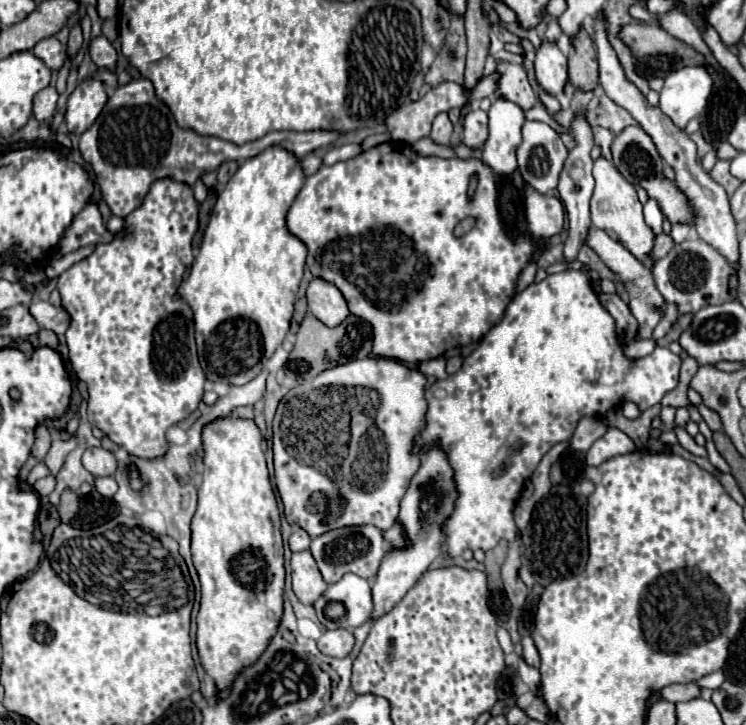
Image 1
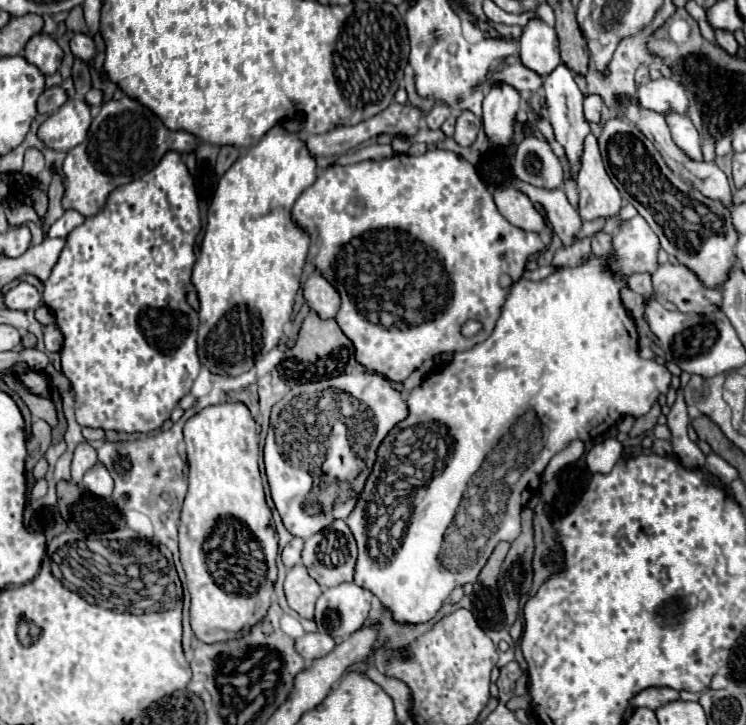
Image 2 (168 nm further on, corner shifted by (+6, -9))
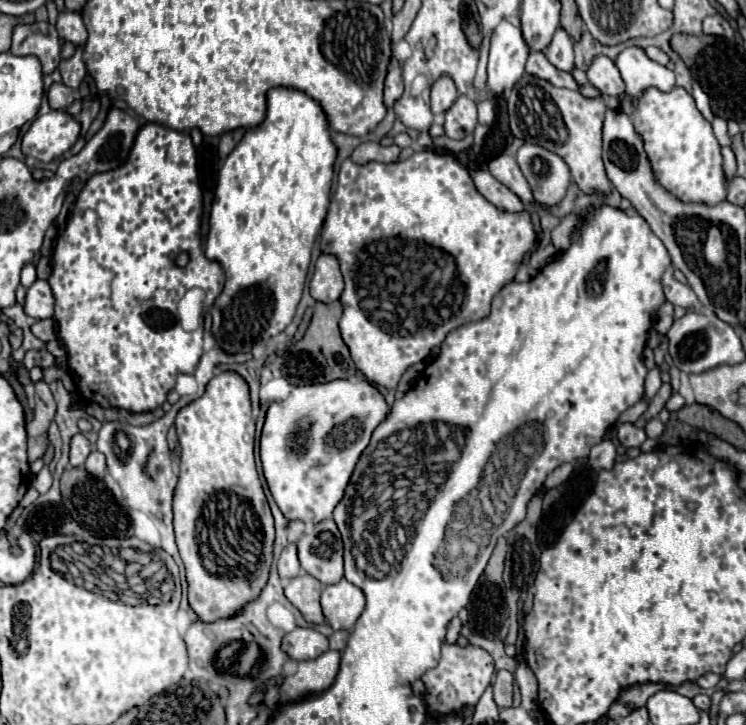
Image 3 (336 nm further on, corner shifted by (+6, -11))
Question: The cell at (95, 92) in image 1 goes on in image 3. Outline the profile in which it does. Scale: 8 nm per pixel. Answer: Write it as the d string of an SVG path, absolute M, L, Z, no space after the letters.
M52 110L32 122L22 138L22 152L40 162L52 162L74 146L78 134L80 124L68 112Z

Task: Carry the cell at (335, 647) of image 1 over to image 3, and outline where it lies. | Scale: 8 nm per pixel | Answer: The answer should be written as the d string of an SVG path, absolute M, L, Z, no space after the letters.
M296 626L282 638L282 650L296 662L314 660L328 650L328 638L314 628Z

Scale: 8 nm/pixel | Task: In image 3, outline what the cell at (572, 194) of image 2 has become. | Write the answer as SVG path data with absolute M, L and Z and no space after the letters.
M570 214L570 216L562 218L562 222L550 232L552 244L554 244L554 248L556 248L558 252L562 252L562 250L566 250L566 248L570 246L570 234L572 234L576 222L580 222L578 214Z

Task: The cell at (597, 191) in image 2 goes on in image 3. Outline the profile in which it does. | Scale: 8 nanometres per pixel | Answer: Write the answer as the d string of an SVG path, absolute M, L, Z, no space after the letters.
M524 72L522 80L518 80L510 92L506 92L506 102L510 130L516 138L558 154L570 166L572 178L582 192L610 192L610 180L602 164L602 122L608 110L602 96L586 98L580 92L556 88L546 80L538 80L538 76Z

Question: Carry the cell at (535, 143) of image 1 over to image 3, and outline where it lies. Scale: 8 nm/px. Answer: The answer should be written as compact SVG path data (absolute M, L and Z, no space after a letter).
M524 144L516 152L516 162L538 204L552 208L562 202L572 176L568 164L558 154L536 144Z

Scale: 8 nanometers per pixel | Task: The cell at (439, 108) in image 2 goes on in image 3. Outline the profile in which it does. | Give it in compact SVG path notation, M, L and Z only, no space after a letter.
M440 76L432 84L432 112L434 114L444 114L454 100L458 98L458 90L454 88L454 80L450 76Z

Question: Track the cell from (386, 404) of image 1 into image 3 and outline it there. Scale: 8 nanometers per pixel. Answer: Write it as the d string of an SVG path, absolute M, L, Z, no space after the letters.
M358 378L296 386L286 400L270 404L260 434L260 460L268 488L288 520L318 524L332 518L332 510L342 500L362 450L368 446L374 428L388 416L388 410L384 396L370 382Z

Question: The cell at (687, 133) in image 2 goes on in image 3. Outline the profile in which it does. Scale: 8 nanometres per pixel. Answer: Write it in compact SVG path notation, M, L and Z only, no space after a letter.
M674 86L670 92L662 92L658 88L648 88L642 96L634 98L634 108L628 112L634 130L642 136L646 156L650 156L650 168L654 168L654 178L670 190L682 202L702 202L702 204L718 204L726 200L726 176L722 168L722 152L720 144L712 132L710 122L700 114L694 104L694 98L682 88Z

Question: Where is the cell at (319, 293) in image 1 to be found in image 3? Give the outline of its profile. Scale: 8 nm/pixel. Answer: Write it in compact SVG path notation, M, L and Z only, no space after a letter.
M322 254L316 260L314 276L310 280L312 298L318 302L324 302L324 304L330 304L340 298L342 290L344 290L344 282L342 282L338 258L330 256L330 254Z

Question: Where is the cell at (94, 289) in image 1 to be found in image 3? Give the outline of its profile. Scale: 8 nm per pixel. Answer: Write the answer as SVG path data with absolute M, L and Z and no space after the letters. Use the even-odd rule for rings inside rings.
M154 122L142 124L142 128L138 130L138 136L134 138L134 148L130 150L130 156L126 158L126 162L120 164L116 170L96 172L84 184L68 220L58 230L58 240L56 240L54 256L52 256L52 274L48 278L52 292L54 292L54 298L56 298L54 320L58 322L58 340L68 354L70 370L74 372L76 378L80 378L80 380L76 380L76 384L78 384L78 392L82 398L96 402L104 408L126 408L130 412L148 412L148 410L154 410L166 402L166 394L174 388L176 376L180 372L192 374L194 368L198 366L198 360L202 356L204 328L198 328L194 332L184 332L176 320L176 306L188 288L198 286L198 288L206 290L206 300L216 300L220 296L222 284L224 284L222 266L214 260L208 260L204 250L202 250L200 216L202 216L202 190L200 190L200 182L198 182L196 150L194 150L192 138L188 132L176 132L176 130L170 130L162 124L154 124ZM180 252L190 254L190 262L184 268L178 268L174 262Z

